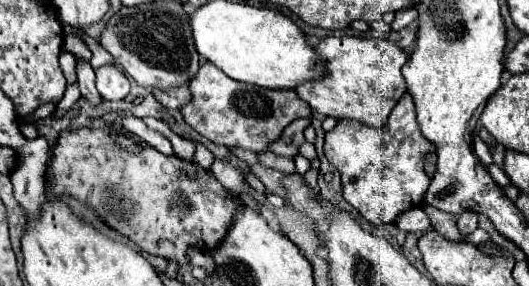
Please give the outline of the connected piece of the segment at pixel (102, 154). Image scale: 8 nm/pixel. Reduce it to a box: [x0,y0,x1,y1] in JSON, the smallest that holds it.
[45,123,261,265]

